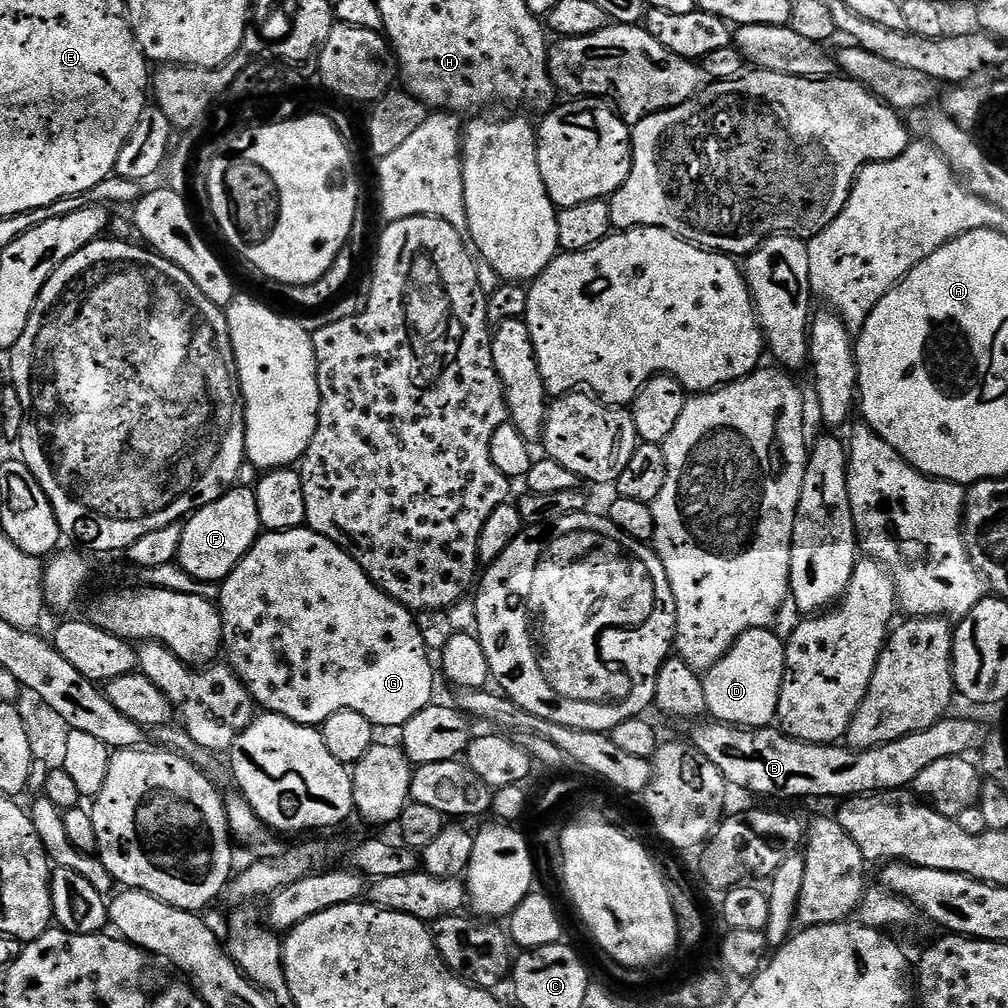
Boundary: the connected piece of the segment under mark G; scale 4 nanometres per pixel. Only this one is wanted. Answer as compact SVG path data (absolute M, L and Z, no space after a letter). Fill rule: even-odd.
M307 526L303 528L295 528L294 530L286 530L285 532L264 532L257 536L256 541L250 546L250 550L244 557L238 562L238 566L234 566L234 570L222 581L218 588L218 607L220 609L220 617L222 618L222 634L224 635L224 642L222 645L223 655L226 657L226 663L228 667L232 668L236 672L243 684L248 688L248 693L252 695L253 701L264 712L273 712L279 716L285 716L290 718L294 722L299 724L306 724L309 726L322 726L326 722L326 718L330 718L330 714L338 714L342 710L354 710L358 714L362 714L368 721L373 724L377 729L380 728L393 728L393 730L399 730L403 728L410 718L414 718L414 714L418 714L418 710L425 708L427 704L433 703L434 696L432 696L432 664L434 668L434 660L428 657L428 648L424 645L424 636L420 633L420 628L416 625L417 617L414 615L412 609L404 607L398 601L388 596L381 588L376 585L374 581L370 579L367 574L362 570L362 566L358 566L358 562L350 554L346 554L346 550L342 550L334 542L330 542L330 538L326 538L322 534L318 534L312 528Z

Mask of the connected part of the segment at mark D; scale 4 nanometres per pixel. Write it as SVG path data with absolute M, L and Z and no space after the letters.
M752 628L732 643L732 649L709 672L703 673L707 715L721 724L736 724L739 728L767 728L776 720L778 698L786 670L785 641L775 636L772 628Z

